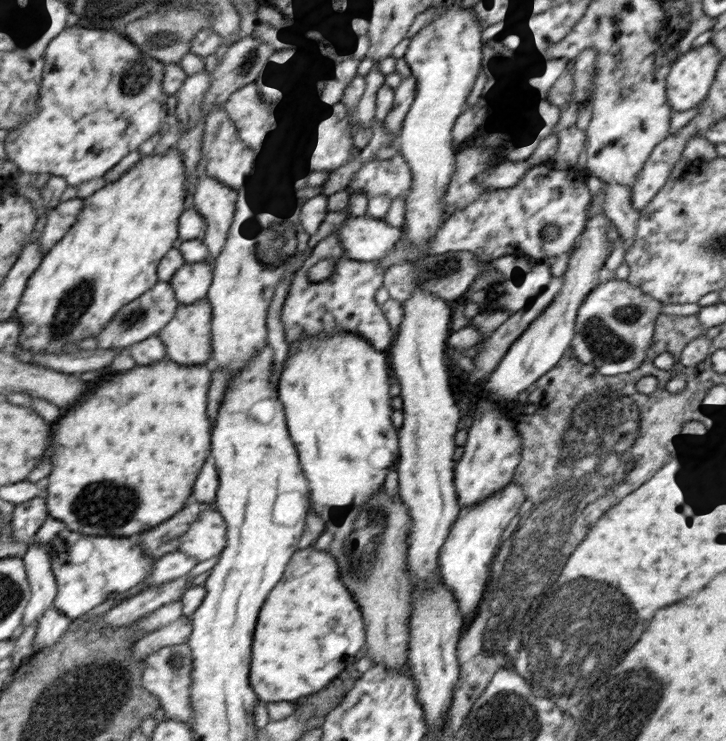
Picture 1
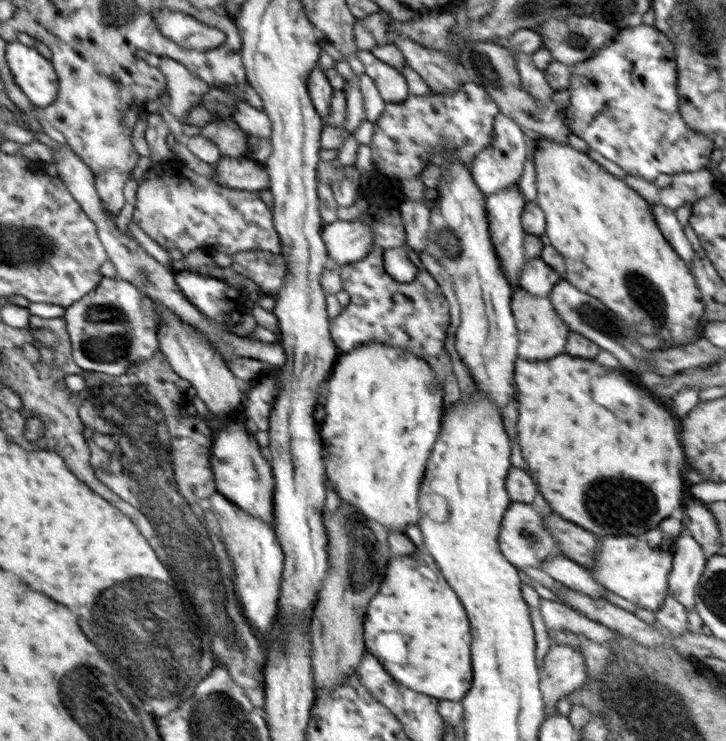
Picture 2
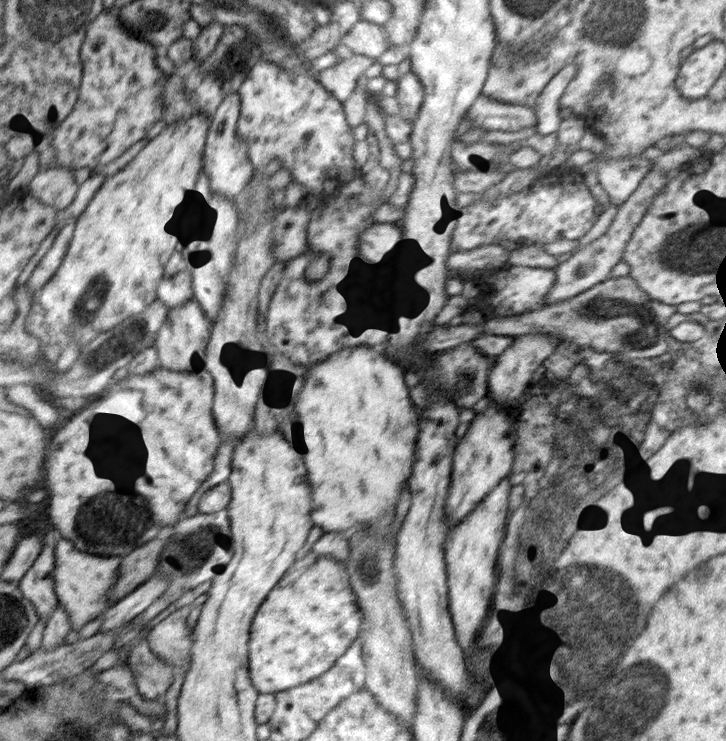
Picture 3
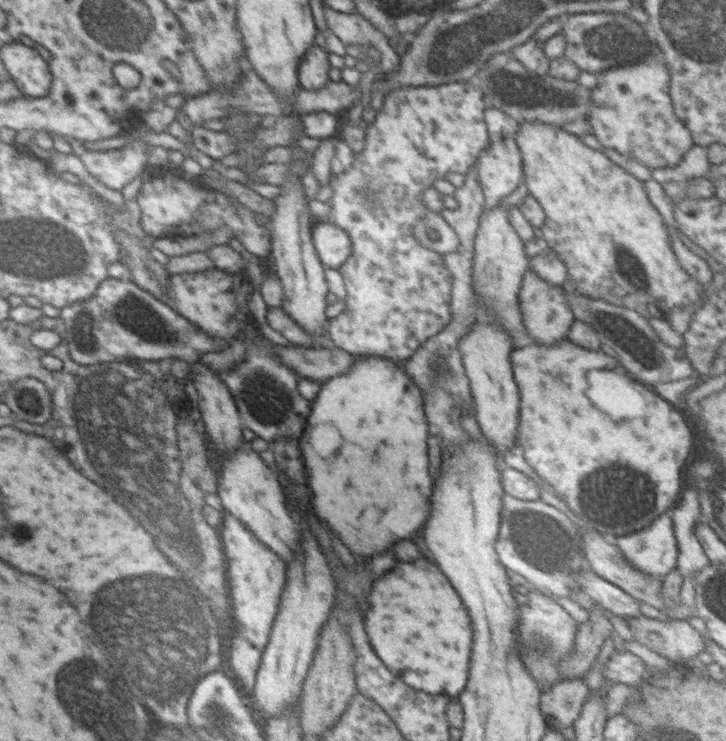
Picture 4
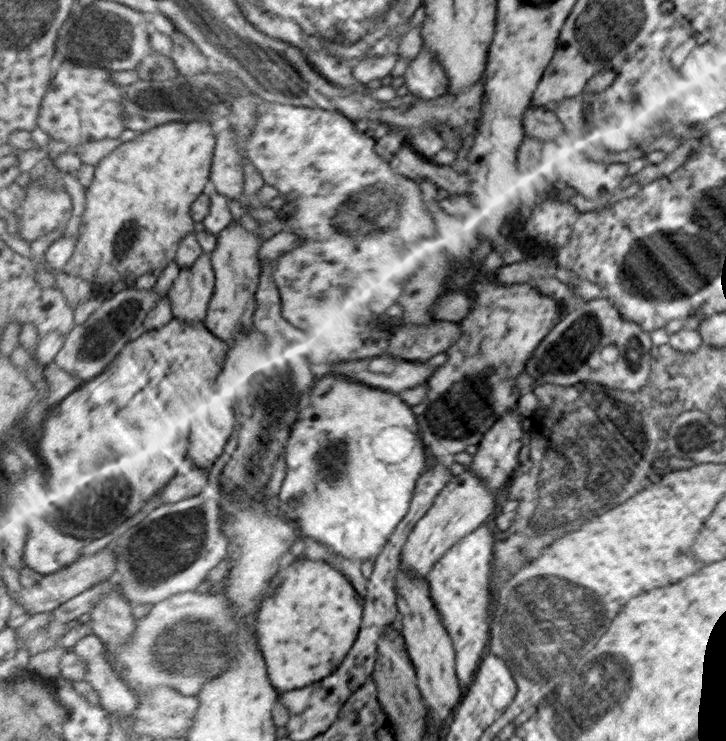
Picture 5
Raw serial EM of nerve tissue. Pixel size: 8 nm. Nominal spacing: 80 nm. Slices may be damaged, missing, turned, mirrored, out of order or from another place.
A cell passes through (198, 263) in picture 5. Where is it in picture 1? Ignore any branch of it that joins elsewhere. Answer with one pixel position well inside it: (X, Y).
(186, 339)

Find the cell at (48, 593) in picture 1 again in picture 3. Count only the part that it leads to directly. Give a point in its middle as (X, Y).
(37, 585)

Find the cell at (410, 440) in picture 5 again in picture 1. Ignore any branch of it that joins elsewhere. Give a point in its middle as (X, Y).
(334, 390)

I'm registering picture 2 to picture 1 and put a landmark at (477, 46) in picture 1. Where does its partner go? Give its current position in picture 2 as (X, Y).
(248, 46)

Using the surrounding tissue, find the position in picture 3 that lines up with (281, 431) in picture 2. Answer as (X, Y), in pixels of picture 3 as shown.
(447, 409)

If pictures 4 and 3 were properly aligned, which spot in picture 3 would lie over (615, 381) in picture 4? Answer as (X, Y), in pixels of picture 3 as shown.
(116, 400)

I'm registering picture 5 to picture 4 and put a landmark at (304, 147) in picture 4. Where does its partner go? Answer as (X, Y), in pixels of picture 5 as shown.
(437, 160)

